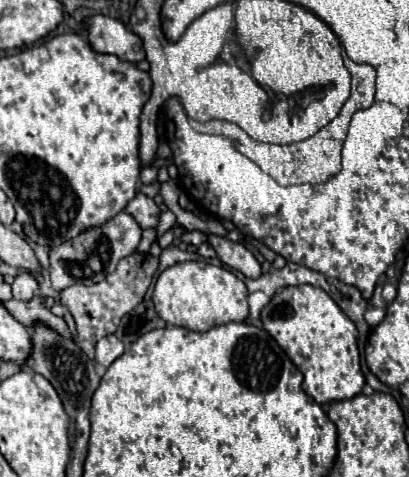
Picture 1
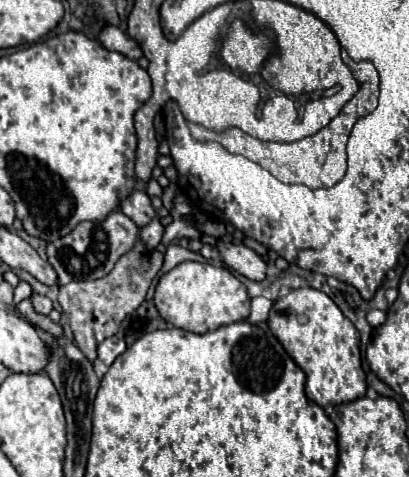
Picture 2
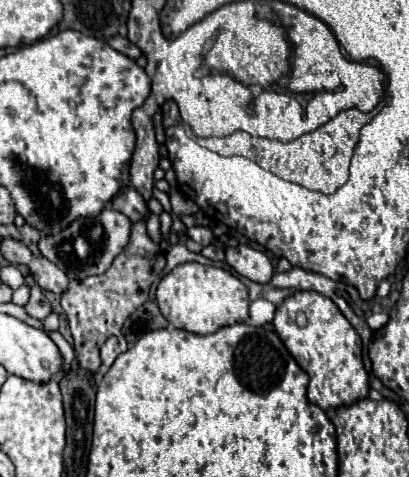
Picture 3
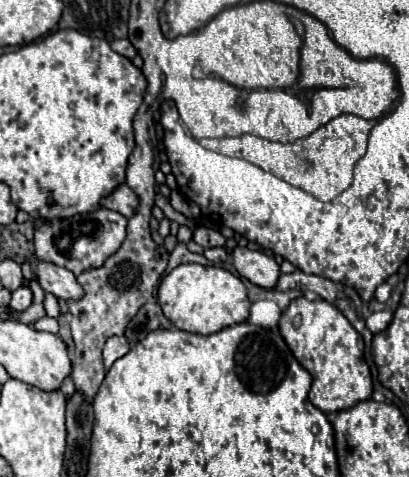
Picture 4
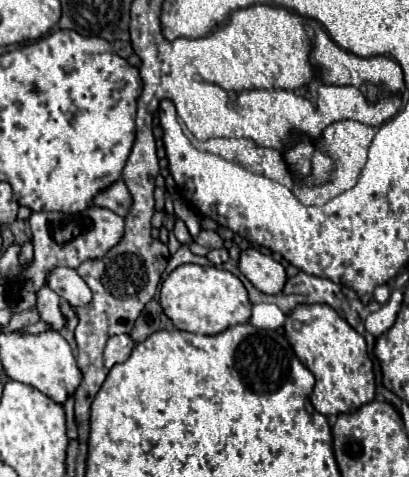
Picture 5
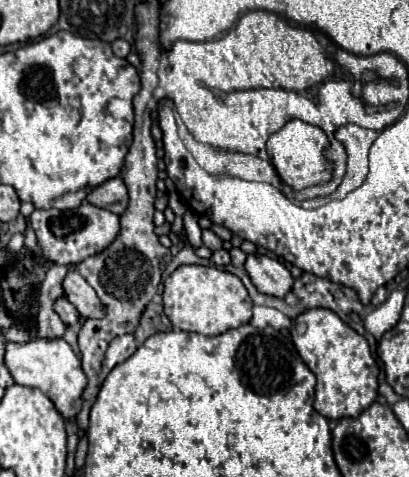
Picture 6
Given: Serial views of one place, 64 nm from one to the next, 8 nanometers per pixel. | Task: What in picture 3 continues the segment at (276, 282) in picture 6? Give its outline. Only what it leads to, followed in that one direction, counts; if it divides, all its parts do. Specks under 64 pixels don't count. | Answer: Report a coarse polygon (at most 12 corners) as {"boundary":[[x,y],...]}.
{"boundary":[[250,246],[226,248],[226,262],[244,278],[268,284],[270,258]]}

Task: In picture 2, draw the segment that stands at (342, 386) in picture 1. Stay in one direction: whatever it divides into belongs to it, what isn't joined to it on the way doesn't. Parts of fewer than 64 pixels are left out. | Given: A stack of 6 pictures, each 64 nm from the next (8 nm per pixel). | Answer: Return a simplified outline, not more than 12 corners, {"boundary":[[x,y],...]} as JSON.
{"boundary":[[290,290],[270,330],[308,400],[366,394],[358,330],[324,292]]}

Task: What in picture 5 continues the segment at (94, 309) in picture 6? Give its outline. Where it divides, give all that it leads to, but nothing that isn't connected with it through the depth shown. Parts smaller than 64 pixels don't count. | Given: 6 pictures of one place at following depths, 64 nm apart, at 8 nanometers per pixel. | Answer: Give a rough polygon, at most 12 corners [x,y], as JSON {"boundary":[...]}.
{"boundary":[[54,268],[48,286],[74,308],[92,300],[92,290],[72,268]]}

